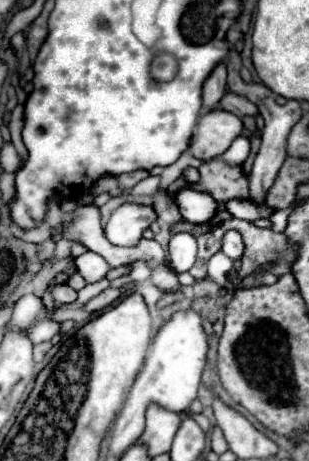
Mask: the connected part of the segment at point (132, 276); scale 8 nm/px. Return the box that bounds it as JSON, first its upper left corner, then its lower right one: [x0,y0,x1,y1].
[111,261,149,287]

